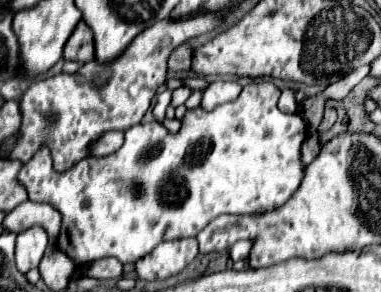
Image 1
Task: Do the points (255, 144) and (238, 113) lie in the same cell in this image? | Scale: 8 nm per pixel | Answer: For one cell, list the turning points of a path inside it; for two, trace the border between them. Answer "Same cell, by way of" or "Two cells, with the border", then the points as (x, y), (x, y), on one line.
Same cell, by way of (249, 126)

